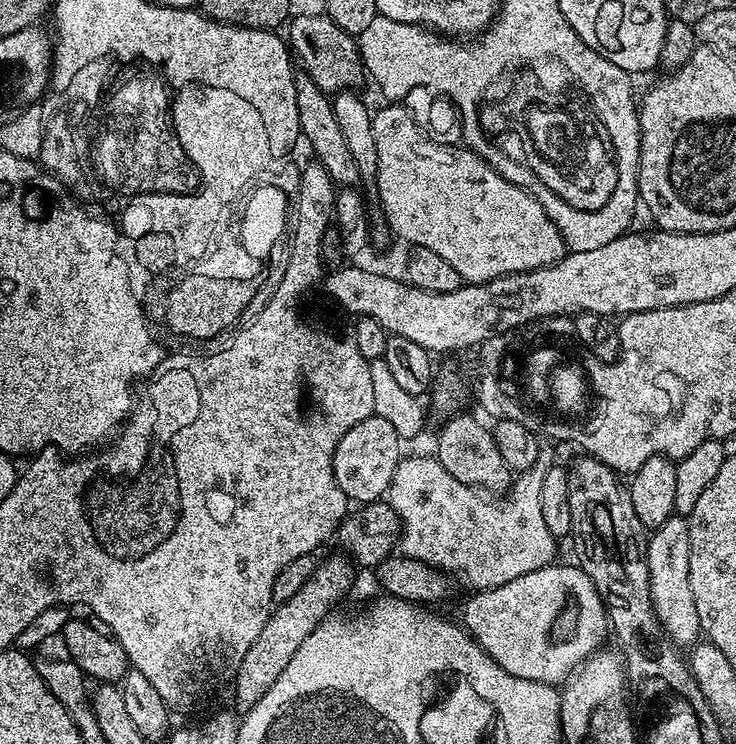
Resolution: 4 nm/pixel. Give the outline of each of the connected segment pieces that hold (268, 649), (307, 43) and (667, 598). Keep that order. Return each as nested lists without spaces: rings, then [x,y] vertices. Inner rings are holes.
[[[340,558],[321,561],[297,594],[277,605],[269,613],[261,633],[251,643],[250,649],[242,658],[242,665],[232,679],[236,698],[244,704],[243,707],[252,707],[261,700],[263,694],[269,692],[278,675],[282,674],[287,663],[293,660],[294,652],[302,646],[302,642],[313,633],[313,630],[327,619],[331,613],[330,608],[345,596],[351,584],[352,568],[346,561]]]
[[[325,15],[316,17],[292,16],[287,25],[287,43],[295,59],[304,63],[307,79],[321,88],[323,92],[335,94],[357,87],[360,79],[365,79],[364,63],[360,61],[360,45],[357,37],[340,29]],[[289,27],[289,28],[288,28]]]
[[[673,514],[648,536],[648,573],[650,598],[656,616],[677,646],[692,646],[701,639],[698,610],[694,607],[694,593],[690,591],[690,534],[683,515]]]

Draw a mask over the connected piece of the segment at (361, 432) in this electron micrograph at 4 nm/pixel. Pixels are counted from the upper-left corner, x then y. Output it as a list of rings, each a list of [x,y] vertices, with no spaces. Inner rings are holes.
[[[373,414],[358,426],[354,426],[344,435],[342,442],[338,442],[336,453],[332,459],[334,478],[338,486],[347,494],[349,501],[357,505],[379,501],[392,485],[394,470],[402,459],[402,441],[399,434],[386,422],[386,418]]]

